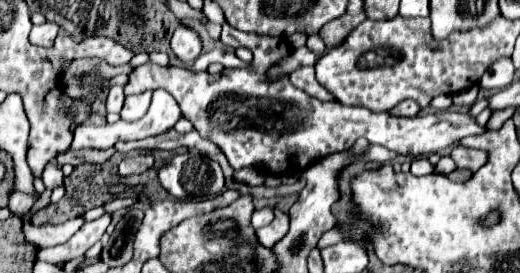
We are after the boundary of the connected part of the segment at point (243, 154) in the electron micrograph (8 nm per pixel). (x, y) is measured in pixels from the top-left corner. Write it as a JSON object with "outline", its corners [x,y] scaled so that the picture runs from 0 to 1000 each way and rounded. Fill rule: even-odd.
{"outline":[[[429,88],[423,147],[427,158],[450,158],[454,176],[483,176],[487,249],[433,256],[425,271],[371,271],[352,242],[302,242],[283,227],[248,271],[240,352],[302,322],[329,337],[348,388],[352,425],[371,447],[375,476],[390,505],[410,513],[429,549],[452,623],[490,608],[521,637],[556,637],[560,608],[560,623],[575,630],[613,579],[667,549],[687,505],[706,505],[713,527],[733,527],[767,564],[817,571],[844,557],[894,498],[925,491],[933,476],[917,462],[910,432],[883,410],[840,410],[813,432],[763,432],[752,418],[721,418],[706,396],[660,388],[644,366],[617,374],[567,322],[556,286],[537,286],[529,300],[510,293],[510,256],[560,183],[548,139],[490,132]]]}

